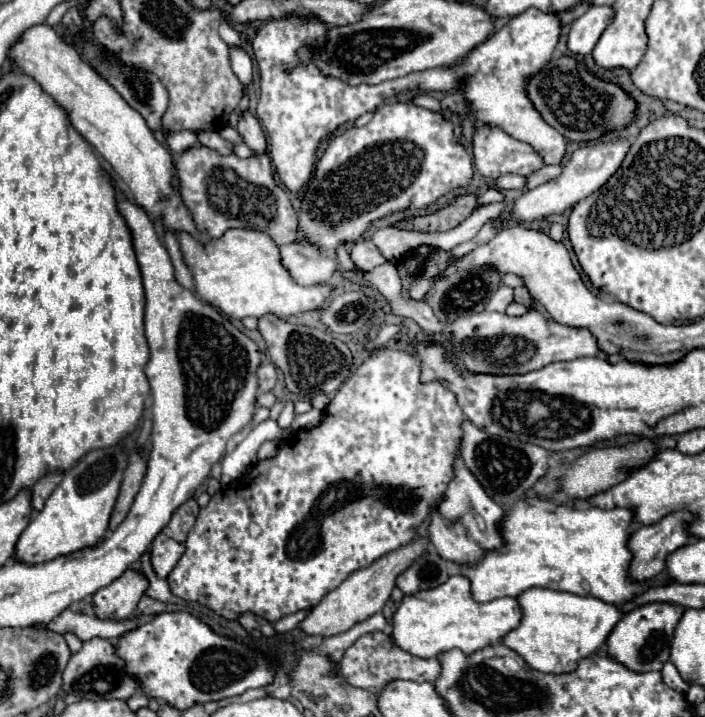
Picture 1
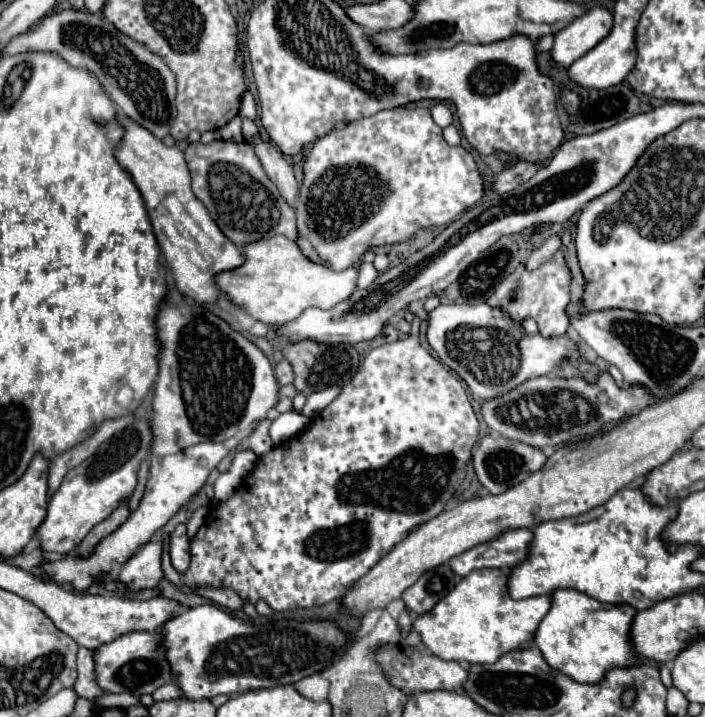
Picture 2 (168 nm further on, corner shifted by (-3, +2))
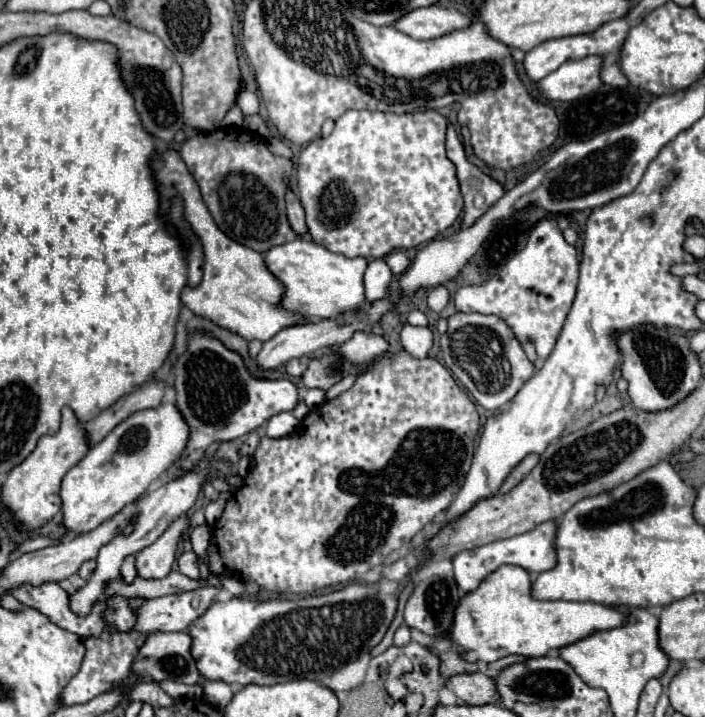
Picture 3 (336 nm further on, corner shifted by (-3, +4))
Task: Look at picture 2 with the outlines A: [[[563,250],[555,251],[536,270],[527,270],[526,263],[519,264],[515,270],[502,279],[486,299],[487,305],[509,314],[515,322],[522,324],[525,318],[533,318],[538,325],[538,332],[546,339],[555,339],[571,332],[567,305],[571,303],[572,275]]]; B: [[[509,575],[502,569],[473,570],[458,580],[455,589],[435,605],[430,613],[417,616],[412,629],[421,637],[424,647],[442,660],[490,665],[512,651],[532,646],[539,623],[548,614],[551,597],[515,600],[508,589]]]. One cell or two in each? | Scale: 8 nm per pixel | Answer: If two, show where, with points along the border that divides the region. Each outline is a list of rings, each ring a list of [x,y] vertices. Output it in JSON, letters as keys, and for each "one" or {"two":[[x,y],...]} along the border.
{"A":"one","B":"one"}

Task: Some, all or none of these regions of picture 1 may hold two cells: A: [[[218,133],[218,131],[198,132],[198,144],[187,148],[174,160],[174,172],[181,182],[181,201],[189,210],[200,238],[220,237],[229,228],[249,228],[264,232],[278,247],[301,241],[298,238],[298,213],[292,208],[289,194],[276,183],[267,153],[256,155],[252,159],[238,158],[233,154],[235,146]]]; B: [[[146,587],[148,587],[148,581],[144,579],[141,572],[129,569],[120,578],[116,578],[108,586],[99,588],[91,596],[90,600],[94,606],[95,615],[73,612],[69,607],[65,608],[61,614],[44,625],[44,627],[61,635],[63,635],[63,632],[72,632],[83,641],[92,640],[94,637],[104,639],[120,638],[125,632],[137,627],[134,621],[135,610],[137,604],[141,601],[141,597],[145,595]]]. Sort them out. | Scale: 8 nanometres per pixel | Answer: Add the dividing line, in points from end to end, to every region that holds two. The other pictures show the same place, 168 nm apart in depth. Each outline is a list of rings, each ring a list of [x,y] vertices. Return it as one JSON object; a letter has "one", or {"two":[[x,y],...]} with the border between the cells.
{"A":{"two":[[198,144],[211,147],[223,155],[232,153]]},"B":{"two":[[95,615],[100,619],[108,620],[133,618]]}}

